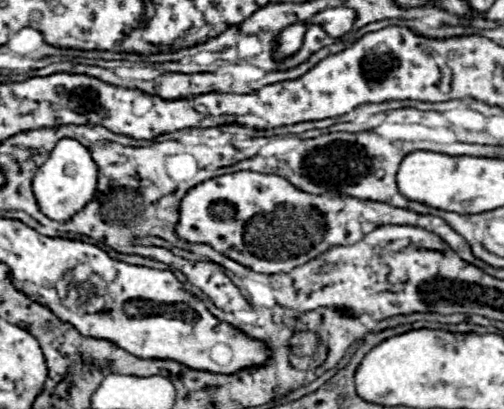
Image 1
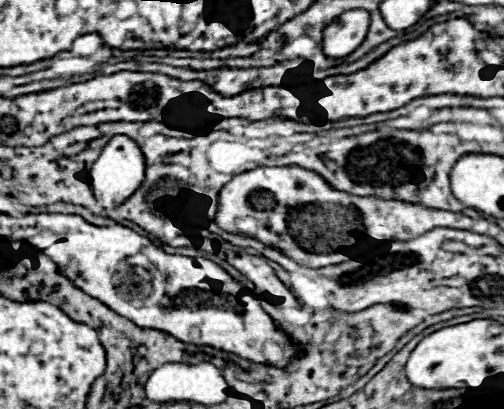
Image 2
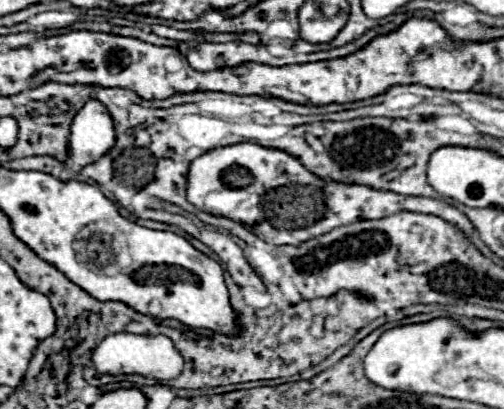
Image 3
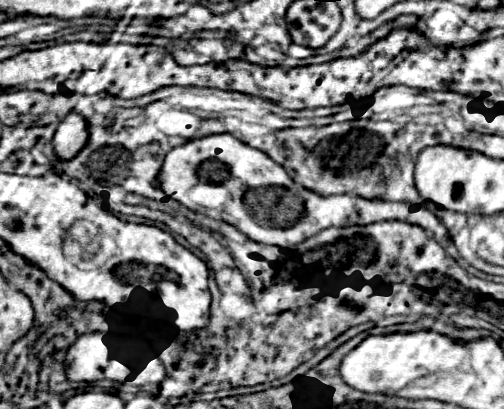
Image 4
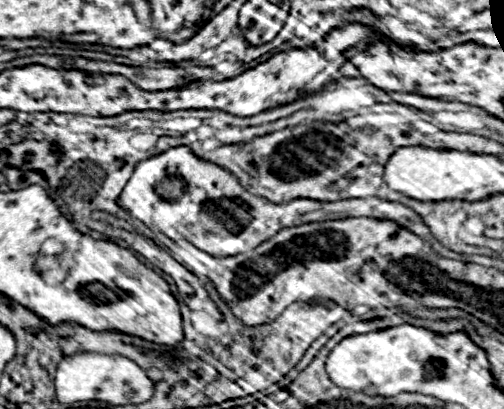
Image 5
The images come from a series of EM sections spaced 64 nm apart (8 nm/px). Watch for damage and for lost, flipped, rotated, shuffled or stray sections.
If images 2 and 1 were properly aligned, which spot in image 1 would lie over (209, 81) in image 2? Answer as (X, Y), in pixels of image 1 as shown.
(149, 87)

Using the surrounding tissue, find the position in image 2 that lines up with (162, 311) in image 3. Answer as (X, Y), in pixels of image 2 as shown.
(202, 337)

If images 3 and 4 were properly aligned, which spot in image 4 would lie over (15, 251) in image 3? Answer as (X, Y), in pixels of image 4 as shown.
(0, 245)

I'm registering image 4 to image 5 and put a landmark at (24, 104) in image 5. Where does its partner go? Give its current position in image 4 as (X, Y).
(51, 87)

